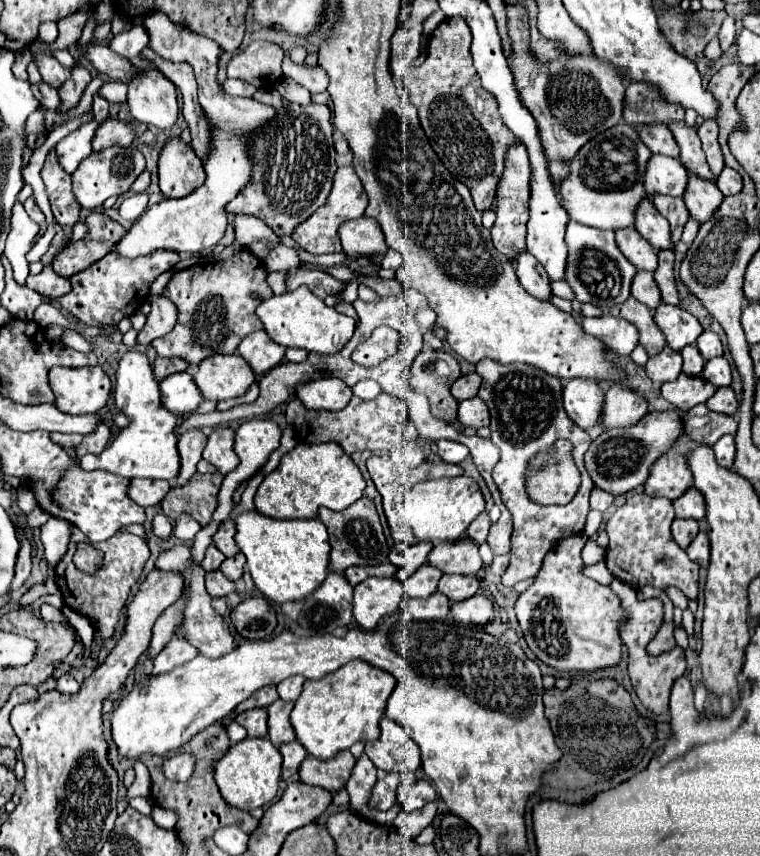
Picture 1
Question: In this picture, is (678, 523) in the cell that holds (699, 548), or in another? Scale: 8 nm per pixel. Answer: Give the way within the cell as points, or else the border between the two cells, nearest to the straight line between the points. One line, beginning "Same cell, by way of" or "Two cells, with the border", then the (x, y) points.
Two cells, with the border (686, 549), (691, 545), (691, 542), (693, 542), (693, 540), (697, 537), (697, 534), (700, 530), (700, 521)

